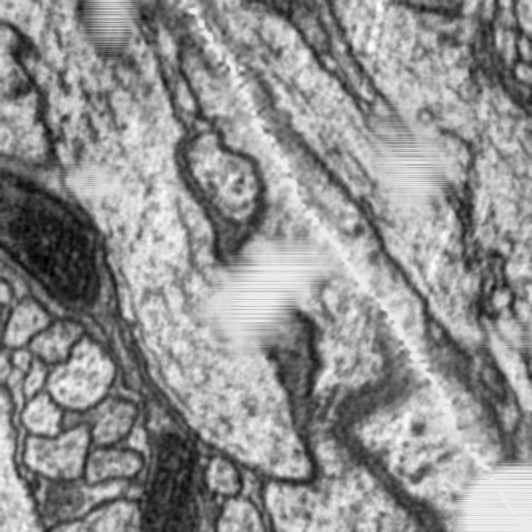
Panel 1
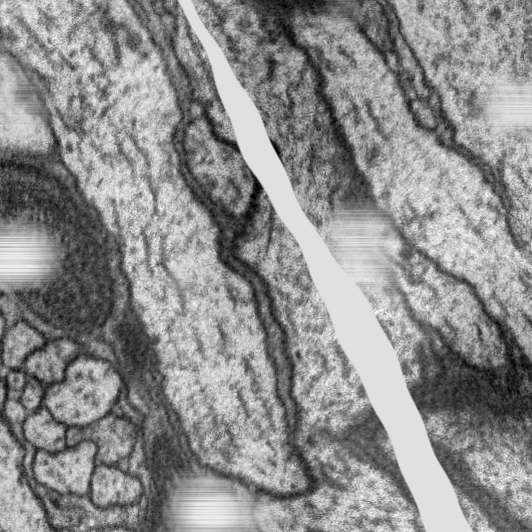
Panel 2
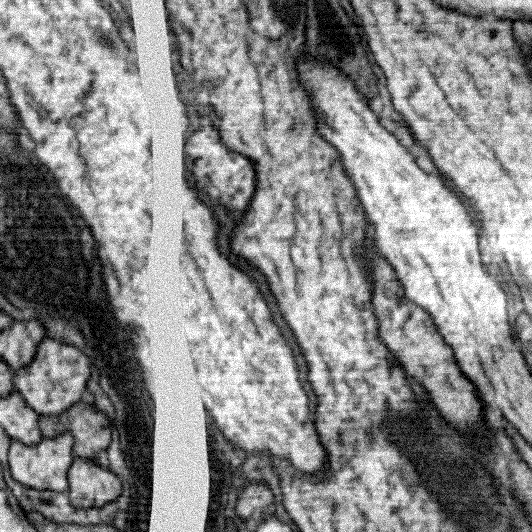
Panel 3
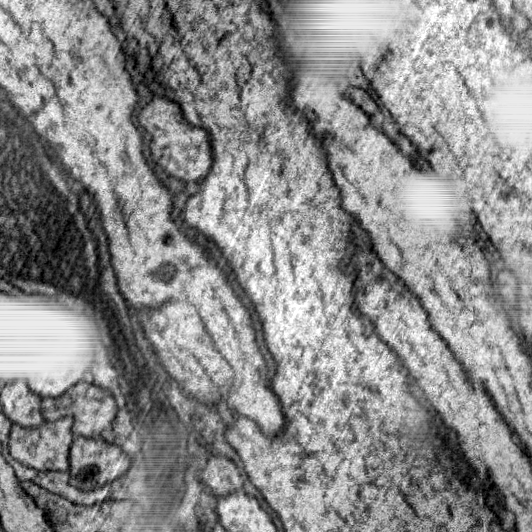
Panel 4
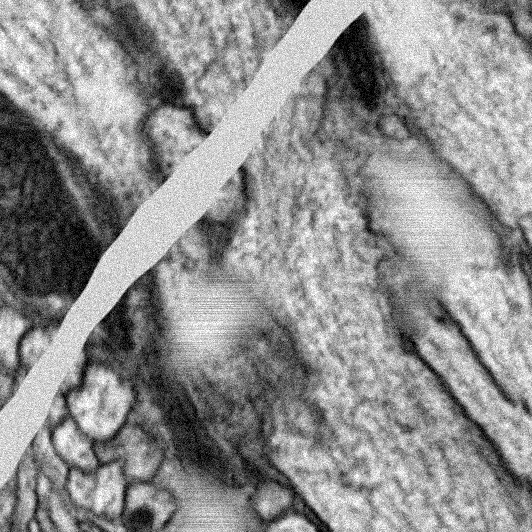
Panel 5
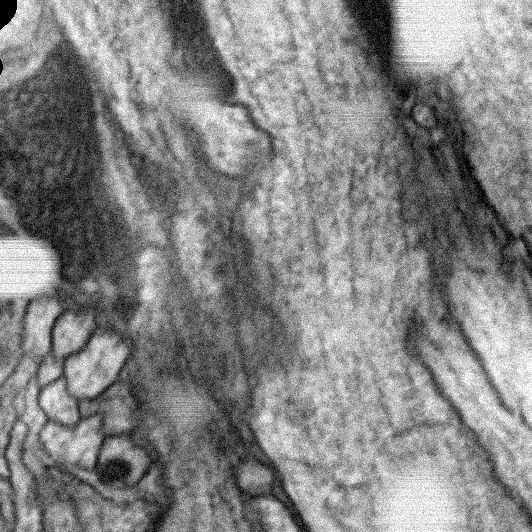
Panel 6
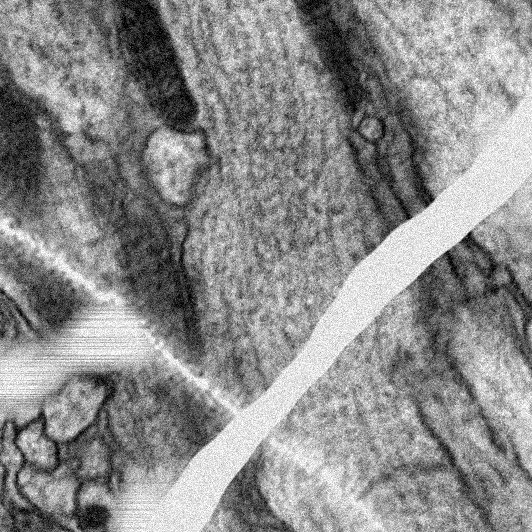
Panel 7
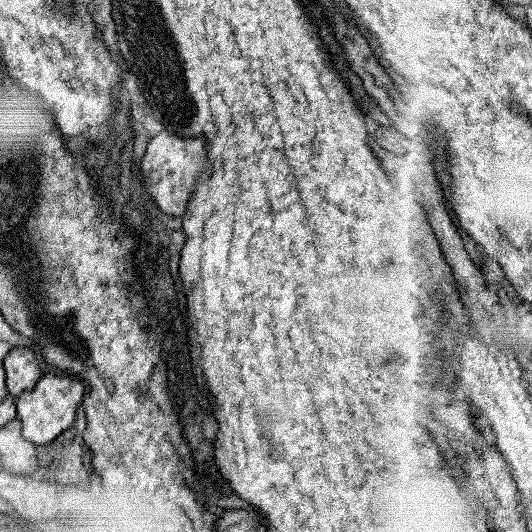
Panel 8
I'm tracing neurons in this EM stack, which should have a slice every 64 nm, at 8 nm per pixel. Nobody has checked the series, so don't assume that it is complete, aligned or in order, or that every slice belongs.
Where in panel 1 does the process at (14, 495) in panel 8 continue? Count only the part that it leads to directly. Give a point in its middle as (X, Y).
(63, 457)

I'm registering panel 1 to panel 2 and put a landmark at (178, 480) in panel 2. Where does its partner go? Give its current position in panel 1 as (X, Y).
(182, 453)

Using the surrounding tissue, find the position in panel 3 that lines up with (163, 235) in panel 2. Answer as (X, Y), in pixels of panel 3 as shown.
(139, 230)

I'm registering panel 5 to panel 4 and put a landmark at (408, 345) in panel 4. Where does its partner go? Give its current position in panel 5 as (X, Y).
(449, 367)

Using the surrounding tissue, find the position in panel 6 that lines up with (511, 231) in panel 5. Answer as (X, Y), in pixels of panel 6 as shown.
(515, 242)

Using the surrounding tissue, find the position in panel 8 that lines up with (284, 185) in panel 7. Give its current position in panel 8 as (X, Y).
(301, 182)

